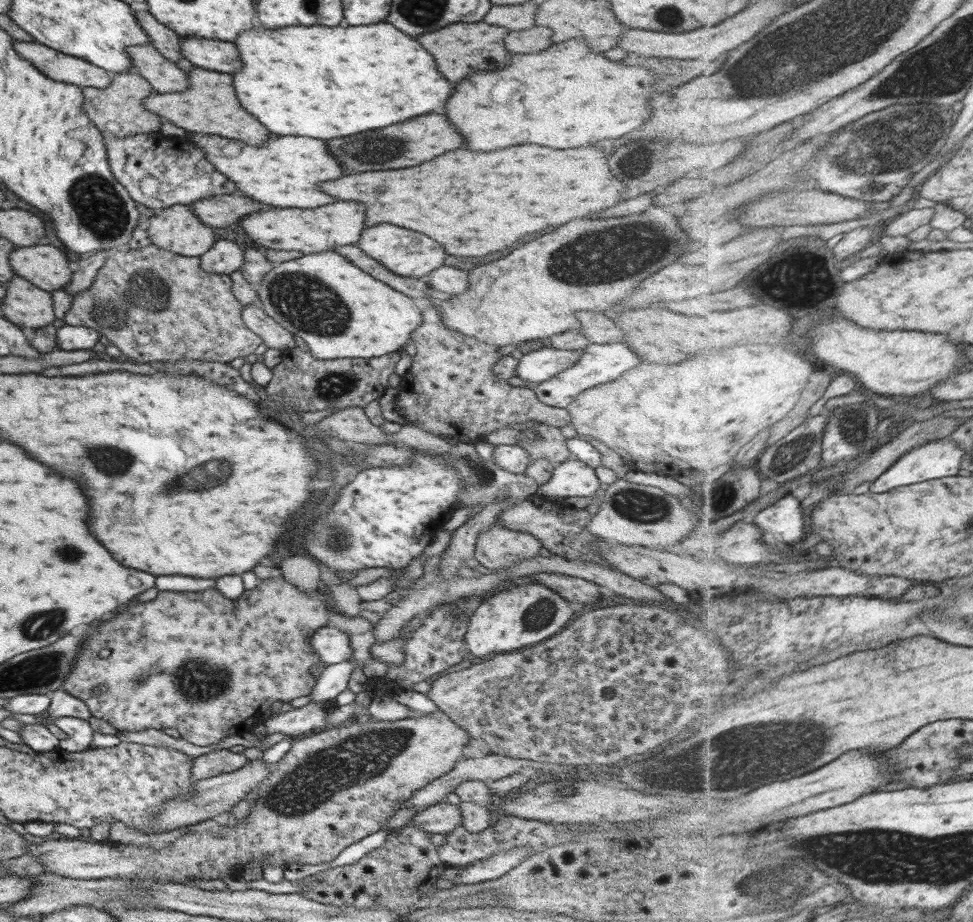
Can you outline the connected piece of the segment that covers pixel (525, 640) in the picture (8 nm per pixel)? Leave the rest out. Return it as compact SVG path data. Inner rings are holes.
M530 582L506 588L481 599L473 608L464 634L466 650L473 656L483 658L489 654L509 652L527 644L535 644L569 624L571 614L573 611L569 602L541 584Z

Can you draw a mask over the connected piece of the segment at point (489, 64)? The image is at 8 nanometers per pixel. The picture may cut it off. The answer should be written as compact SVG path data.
M485 22L475 24L451 24L447 28L441 28L431 34L419 34L417 42L431 54L435 60L435 68L447 82L459 82L473 70L501 70L507 64L507 52L505 52L502 40L508 30L503 26L489 26Z

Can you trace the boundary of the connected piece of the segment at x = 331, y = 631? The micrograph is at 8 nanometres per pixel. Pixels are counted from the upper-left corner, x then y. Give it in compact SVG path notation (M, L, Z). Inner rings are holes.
M323 625L311 633L307 639L311 650L315 652L316 658L323 664L337 664L341 661L347 661L351 657L351 648L347 634L335 627Z

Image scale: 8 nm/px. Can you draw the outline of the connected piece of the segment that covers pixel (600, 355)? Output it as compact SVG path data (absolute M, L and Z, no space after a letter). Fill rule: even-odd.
M589 342L573 365L557 372L538 385L534 385L532 389L539 402L553 406L553 408L566 408L569 401L579 392L621 376L621 372L625 372L625 369L635 368L637 362L642 361L625 343L596 344Z

